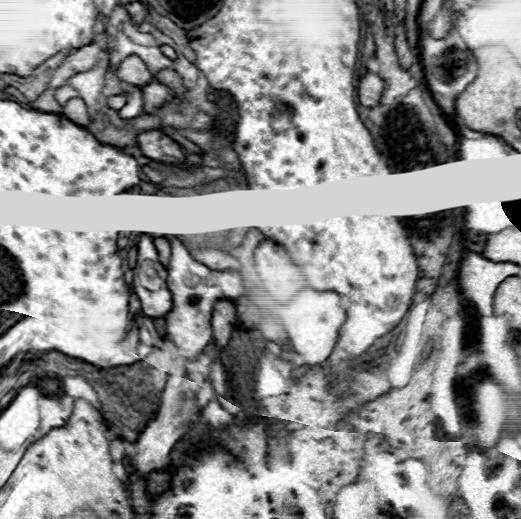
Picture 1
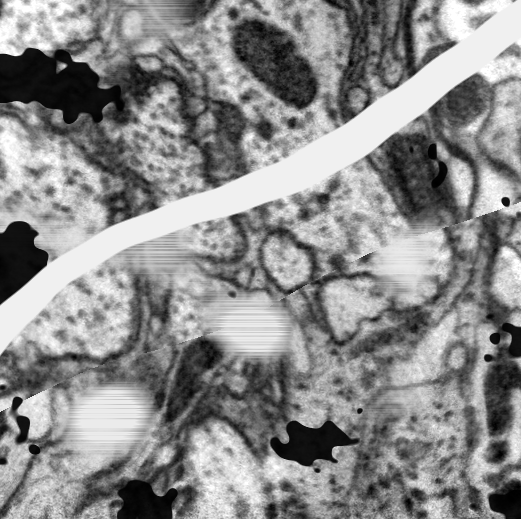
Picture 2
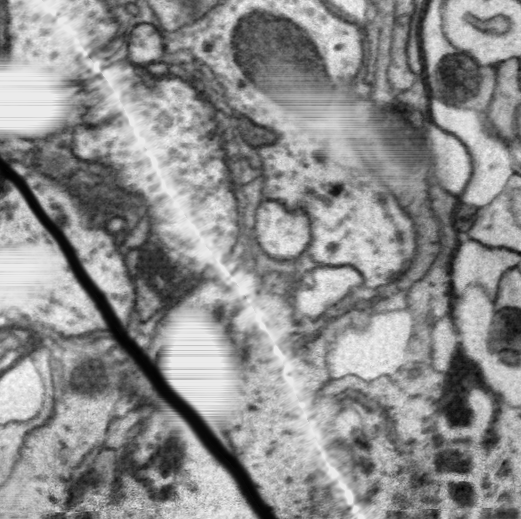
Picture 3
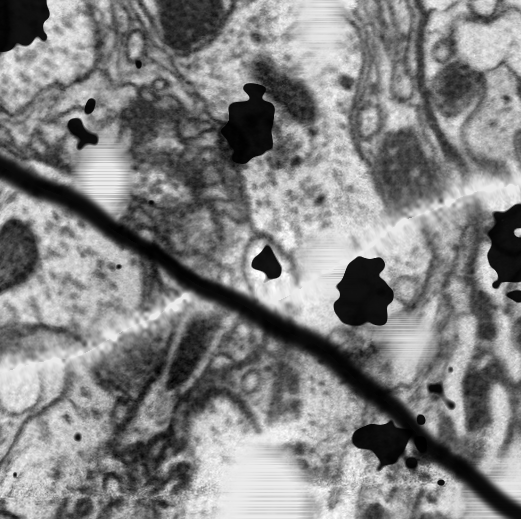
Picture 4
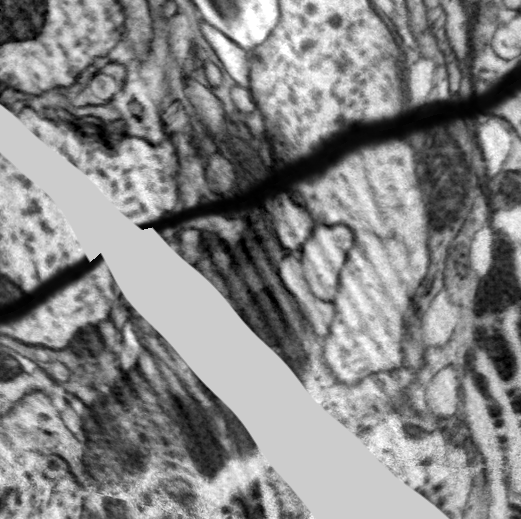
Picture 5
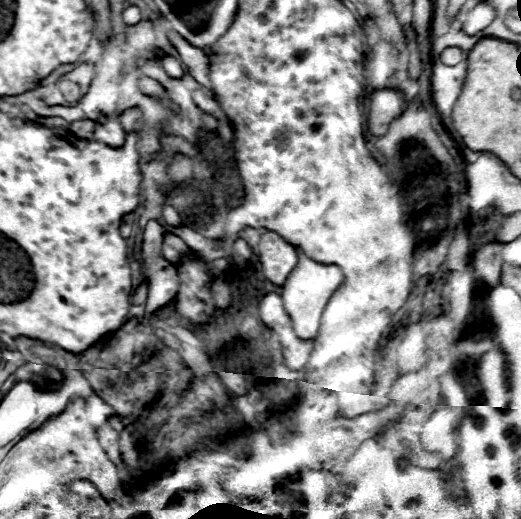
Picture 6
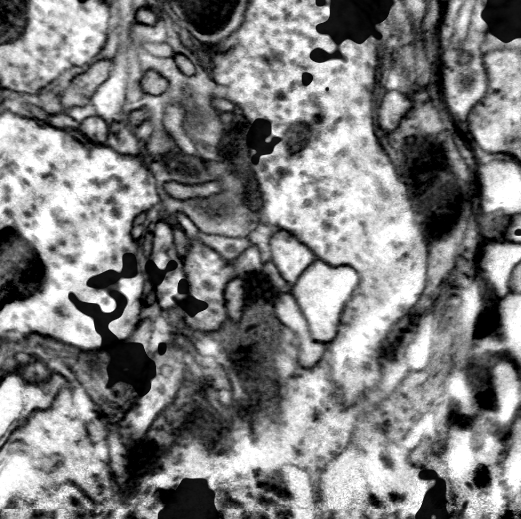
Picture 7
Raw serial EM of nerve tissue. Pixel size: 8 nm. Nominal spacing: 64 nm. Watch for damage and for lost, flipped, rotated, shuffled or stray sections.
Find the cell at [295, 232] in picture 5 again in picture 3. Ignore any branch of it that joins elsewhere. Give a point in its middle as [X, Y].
[285, 235]

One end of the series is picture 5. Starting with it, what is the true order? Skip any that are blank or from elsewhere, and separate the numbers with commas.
5, 6, 7, 1, 4, 2, 3

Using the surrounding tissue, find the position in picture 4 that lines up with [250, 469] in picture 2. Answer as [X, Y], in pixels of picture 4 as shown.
[248, 437]

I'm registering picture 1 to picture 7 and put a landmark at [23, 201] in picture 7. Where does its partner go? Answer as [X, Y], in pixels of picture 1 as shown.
[6, 180]

